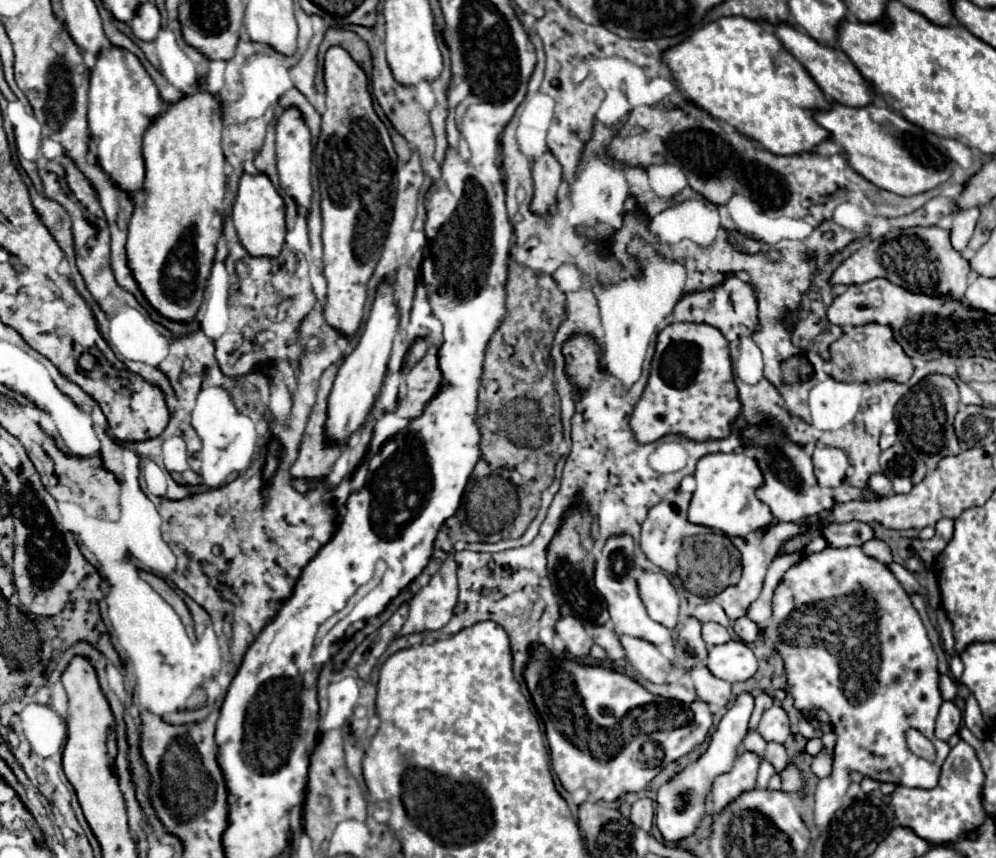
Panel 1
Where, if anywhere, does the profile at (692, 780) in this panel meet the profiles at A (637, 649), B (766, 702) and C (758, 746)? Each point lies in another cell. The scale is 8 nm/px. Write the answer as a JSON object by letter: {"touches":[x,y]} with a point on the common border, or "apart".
{"A":"apart","B":{"touches":[751,713]},"C":{"touches":[742,738]}}

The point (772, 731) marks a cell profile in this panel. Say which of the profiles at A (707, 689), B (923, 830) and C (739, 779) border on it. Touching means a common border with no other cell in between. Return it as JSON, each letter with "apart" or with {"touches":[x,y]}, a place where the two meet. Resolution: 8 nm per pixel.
{"A":"apart","B":"apart","C":"apart"}

